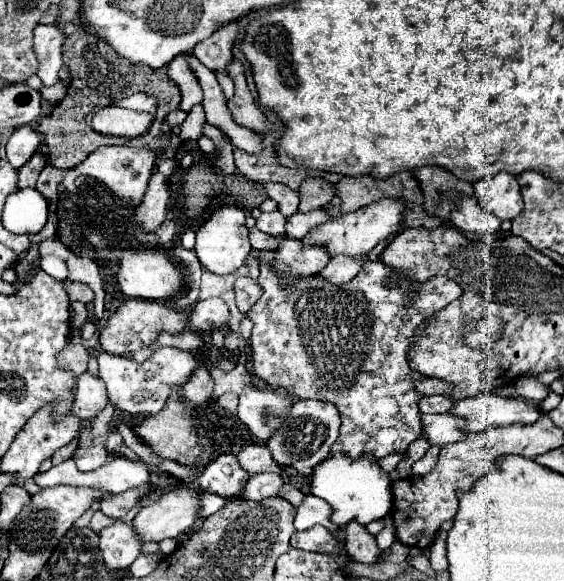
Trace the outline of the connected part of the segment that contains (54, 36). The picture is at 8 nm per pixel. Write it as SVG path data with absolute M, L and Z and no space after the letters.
M37 25L33 31L33 51L39 61L37 75L43 85L55 85L59 81L57 73L63 65L61 61L61 45L63 33L55 25Z

